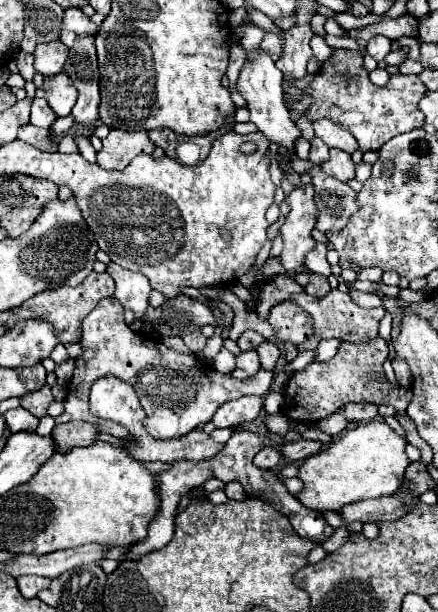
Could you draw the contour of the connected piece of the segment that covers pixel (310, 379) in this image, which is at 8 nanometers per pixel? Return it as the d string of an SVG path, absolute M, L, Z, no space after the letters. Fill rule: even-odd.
M382 337L372 339L370 343L340 343L338 353L330 361L314 361L304 371L296 371L290 377L284 389L284 405L280 409L282 415L296 423L316 423L326 419L328 415L340 411L348 403L374 403L374 405L392 405L398 413L404 413L412 391L402 385L392 385L384 377L384 361L388 357L388 345ZM364 375L376 375L376 379L364 379Z

